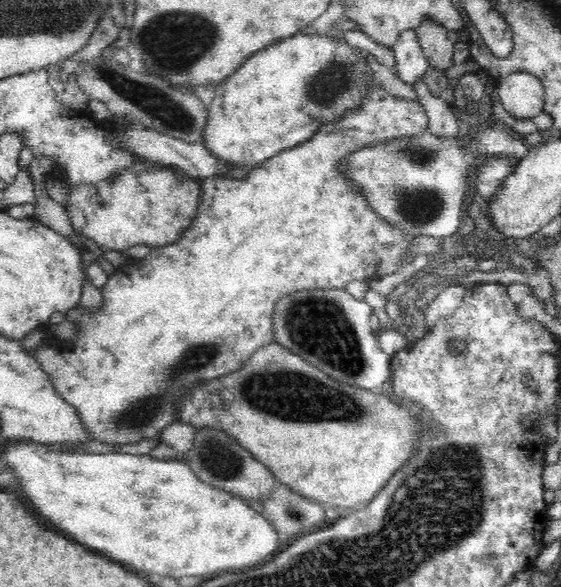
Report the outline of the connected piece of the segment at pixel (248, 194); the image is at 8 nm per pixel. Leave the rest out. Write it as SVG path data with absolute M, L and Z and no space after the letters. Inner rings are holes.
M373 82L371 92L363 98L363 105L354 109L347 109L341 116L323 124L309 140L298 144L296 147L288 148L277 156L272 156L263 162L260 167L246 170L245 174L209 177L199 180L201 187L201 204L197 207L197 214L191 220L191 224L184 230L183 234L173 243L162 247L155 247L142 259L130 258L123 265L116 268L114 273L108 276L106 284L101 288L103 293L103 306L99 310L84 310L75 306L73 310L65 312L66 320L78 324L80 332L71 343L55 342L55 348L49 347L49 342L43 342L37 346L33 356L39 365L49 373L49 379L53 381L57 393L66 403L77 409L85 429L89 431L89 439L99 442L114 443L117 446L139 442L142 439L157 438L161 441L160 430L176 420L177 400L181 400L196 386L199 381L211 380L218 376L235 372L242 367L245 361L255 358L258 350L265 345L273 343L273 312L279 302L279 298L301 292L301 290L317 290L317 288L338 288L345 290L345 286L353 280L375 280L382 276L391 276L403 266L409 266L413 257L407 253L413 238L417 235L407 233L389 222L385 222L381 216L377 216L361 190L347 182L347 177L339 173L339 162L343 156L357 152L363 146L371 144L383 144L387 140L401 139L402 137L421 137L428 132L428 118L423 105L418 100L403 100L391 96L383 86Z

